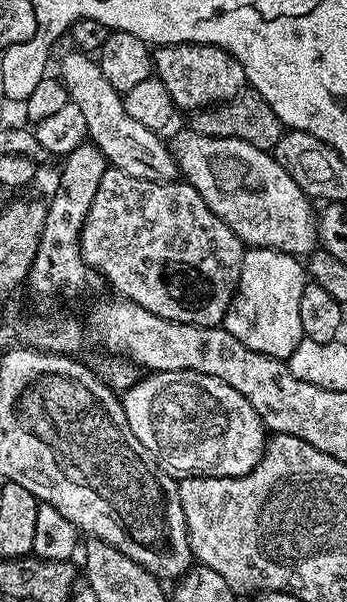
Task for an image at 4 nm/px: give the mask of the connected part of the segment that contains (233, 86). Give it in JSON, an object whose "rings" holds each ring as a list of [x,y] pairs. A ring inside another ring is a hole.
{"rings":[[[162,45],[154,48],[151,54],[155,76],[167,87],[178,110],[208,109],[242,96],[246,88],[245,72],[239,59],[217,45]]]}

